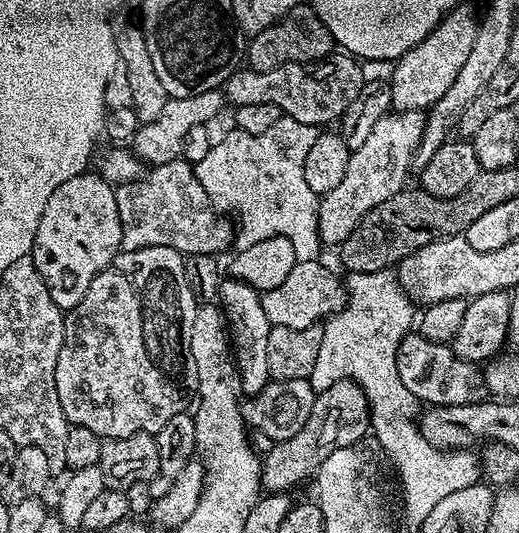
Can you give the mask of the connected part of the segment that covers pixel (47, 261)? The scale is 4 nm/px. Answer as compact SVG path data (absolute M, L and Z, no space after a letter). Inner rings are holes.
M88 170L61 182L53 190L53 198L37 222L37 238L29 253L37 266L53 302L64 310L70 310L85 298L89 282L101 274L111 264L112 258L118 256L123 247L121 214L117 214L115 188L94 171Z

